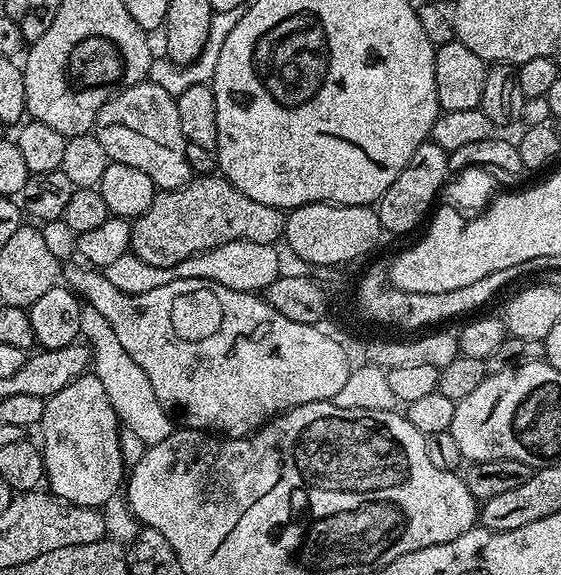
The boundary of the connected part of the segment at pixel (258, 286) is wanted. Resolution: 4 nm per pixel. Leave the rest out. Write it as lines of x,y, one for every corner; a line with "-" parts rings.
234,241
233,243
225,243
216,249
206,249
204,253
195,253
192,257
186,257
181,263
177,263
174,269
153,267
149,263
137,259
134,253
128,251
125,255
121,255
121,259
109,263
105,272
107,282
114,289
120,289
122,293
153,291
153,287
161,287
165,283
174,281
176,277
209,279
213,283
221,283
221,287
229,287
233,291
259,293
266,291
281,276
277,250
275,245
253,243
252,241

